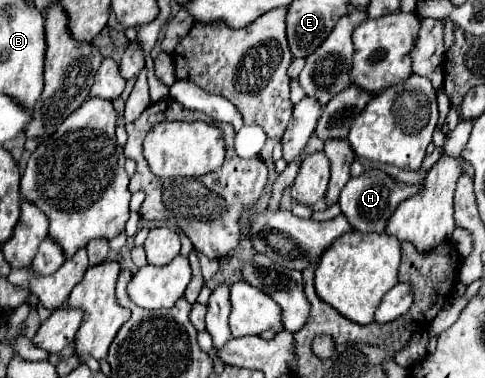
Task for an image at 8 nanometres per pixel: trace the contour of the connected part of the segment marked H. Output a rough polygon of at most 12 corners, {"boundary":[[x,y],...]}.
{"boundary":[[380,169],[352,177],[338,205],[356,231],[382,233],[420,185]]}

